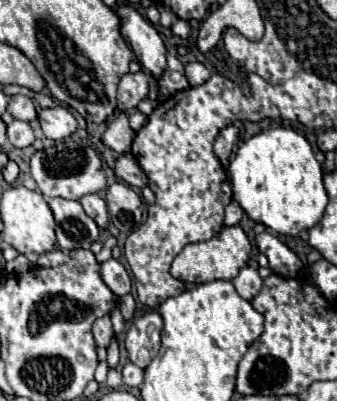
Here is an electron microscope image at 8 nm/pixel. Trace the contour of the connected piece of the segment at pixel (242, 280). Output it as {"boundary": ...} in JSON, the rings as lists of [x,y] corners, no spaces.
{"boundary":[[[251,266],[241,268],[241,272],[231,282],[237,288],[239,296],[245,298],[245,300],[253,300],[259,294],[261,286],[263,286],[263,280],[261,280],[259,272],[255,268],[251,268]]]}

